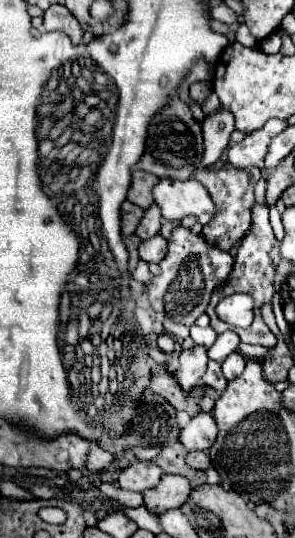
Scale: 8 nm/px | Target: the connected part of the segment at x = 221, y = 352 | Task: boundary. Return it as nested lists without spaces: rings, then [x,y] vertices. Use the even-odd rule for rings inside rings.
[[[224,331],[222,335],[218,335],[216,343],[208,349],[208,357],[222,363],[230,353],[234,353],[238,349],[238,343],[240,343],[240,339],[236,337],[234,331]]]

